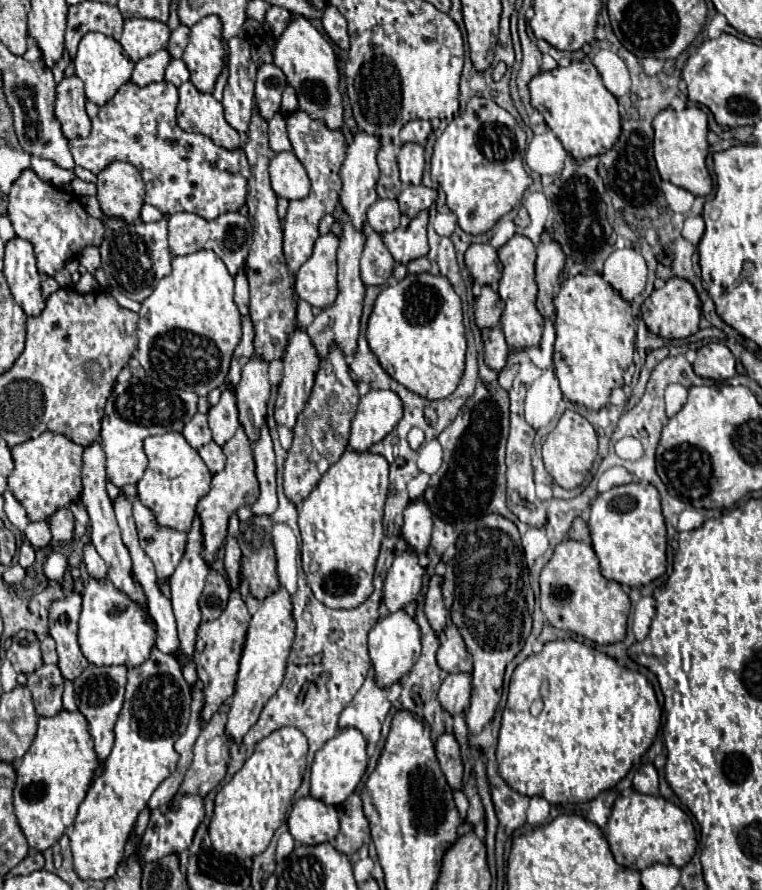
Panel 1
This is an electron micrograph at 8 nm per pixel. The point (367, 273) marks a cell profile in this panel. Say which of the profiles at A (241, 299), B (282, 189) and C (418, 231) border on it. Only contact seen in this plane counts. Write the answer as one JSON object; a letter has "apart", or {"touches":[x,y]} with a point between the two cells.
{"A":"apart","B":"apart","C":{"touches":[388,249]}}

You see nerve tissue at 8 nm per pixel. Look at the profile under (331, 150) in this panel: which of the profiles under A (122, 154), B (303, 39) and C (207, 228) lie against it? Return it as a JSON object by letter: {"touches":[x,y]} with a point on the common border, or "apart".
{"A":"apart","B":{"touches":[318,120]},"C":"apart"}

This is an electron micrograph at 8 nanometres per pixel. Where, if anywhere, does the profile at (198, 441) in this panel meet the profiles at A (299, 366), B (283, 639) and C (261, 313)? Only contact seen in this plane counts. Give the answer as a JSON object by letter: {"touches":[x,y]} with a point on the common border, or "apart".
{"A":"apart","B":"apart","C":"apart"}

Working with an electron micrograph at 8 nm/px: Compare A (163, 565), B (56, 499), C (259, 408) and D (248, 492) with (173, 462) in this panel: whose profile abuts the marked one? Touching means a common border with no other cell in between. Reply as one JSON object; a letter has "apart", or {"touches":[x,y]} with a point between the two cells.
{"A":{"touches":[155,520]},"B":"apart","C":"apart","D":{"touches":[203,496]}}

